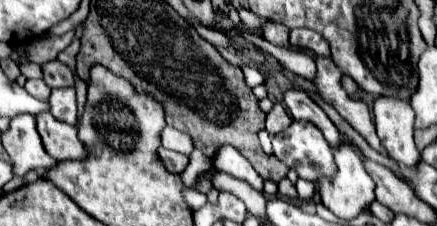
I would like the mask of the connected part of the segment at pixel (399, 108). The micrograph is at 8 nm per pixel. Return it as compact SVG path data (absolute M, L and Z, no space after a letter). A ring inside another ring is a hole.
M377 98L375 106L375 126L377 136L389 154L399 164L417 166L421 162L421 154L413 142L413 108L411 104L403 100L391 100L391 98Z

